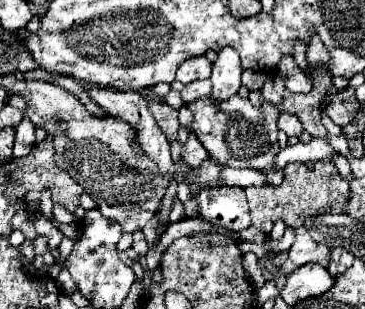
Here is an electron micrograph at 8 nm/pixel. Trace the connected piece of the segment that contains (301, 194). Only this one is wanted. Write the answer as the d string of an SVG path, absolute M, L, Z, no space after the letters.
M331 160L317 162L291 162L285 166L285 180L281 186L252 186L245 188L249 205L251 224L269 234L277 220L283 220L287 226L299 228L309 216L317 214L343 214L343 206L349 198L349 182L339 176Z

